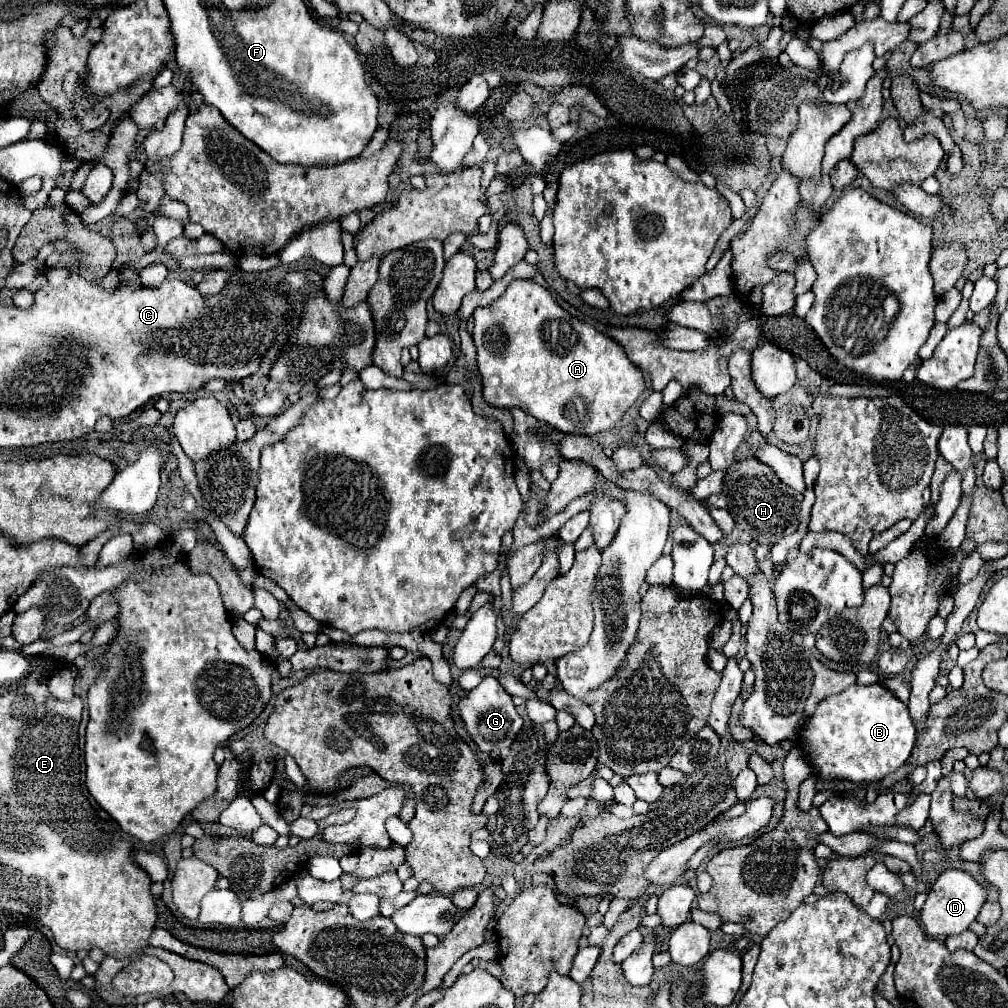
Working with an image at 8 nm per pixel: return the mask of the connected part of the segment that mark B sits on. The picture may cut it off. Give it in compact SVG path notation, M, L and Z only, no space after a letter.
M850 685L838 695L822 699L800 731L800 743L808 765L818 779L840 779L856 785L870 785L900 769L916 741L916 727L902 703L884 685Z

